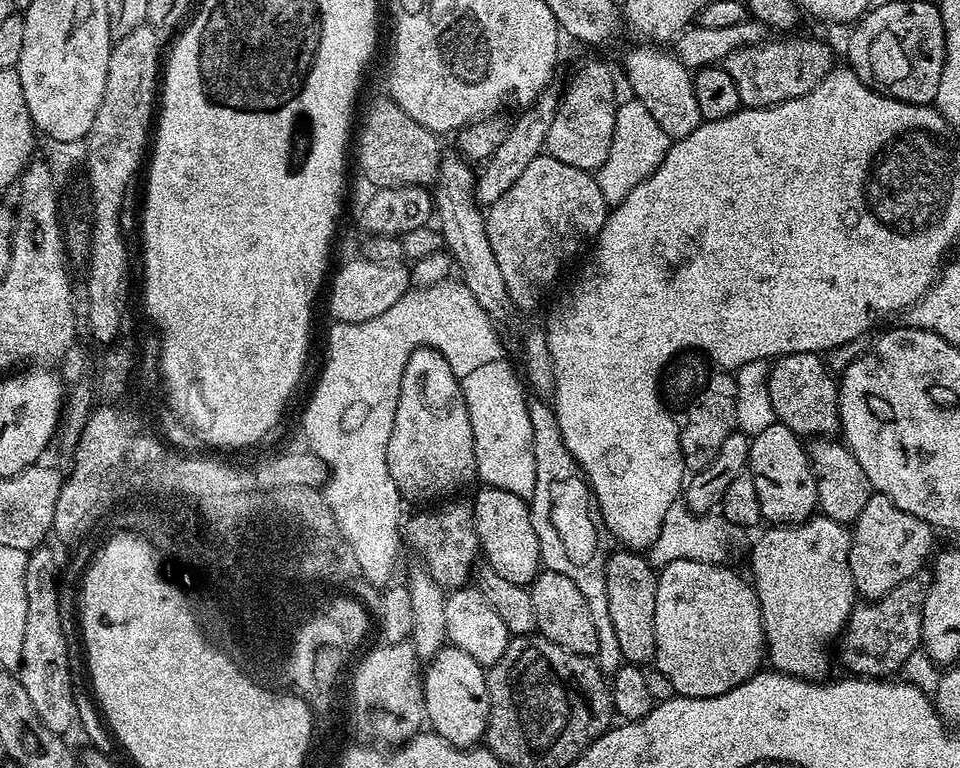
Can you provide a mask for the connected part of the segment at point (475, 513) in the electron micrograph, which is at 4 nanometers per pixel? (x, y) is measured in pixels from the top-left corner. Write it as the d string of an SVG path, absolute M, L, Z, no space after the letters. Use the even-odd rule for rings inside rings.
M487 486L479 489L481 492L476 497L471 497L472 517L474 518L474 530L480 539L482 556L487 567L494 570L494 574L506 578L509 582L531 585L537 572L541 571L540 551L538 550L538 534L534 534L534 522L530 522L530 510L528 501L518 498L518 494L510 494L506 490L498 490Z

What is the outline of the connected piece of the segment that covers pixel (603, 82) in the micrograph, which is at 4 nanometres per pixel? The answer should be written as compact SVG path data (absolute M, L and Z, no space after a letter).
M600 60L586 61L559 93L554 120L544 139L547 155L566 162L566 166L578 166L583 172L600 168L609 153L617 107L616 80L611 70Z

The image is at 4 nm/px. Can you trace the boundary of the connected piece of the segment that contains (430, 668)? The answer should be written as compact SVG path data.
M446 646L422 672L424 714L431 731L455 748L470 748L485 739L490 714L490 694L485 665L474 662L466 650Z

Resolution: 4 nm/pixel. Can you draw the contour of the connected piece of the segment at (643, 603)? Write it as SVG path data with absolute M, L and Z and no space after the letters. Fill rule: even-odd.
M616 551L609 555L606 566L606 598L610 598L610 622L614 622L614 634L618 634L618 650L622 650L625 661L648 666L656 659L654 602L658 572L639 551Z

